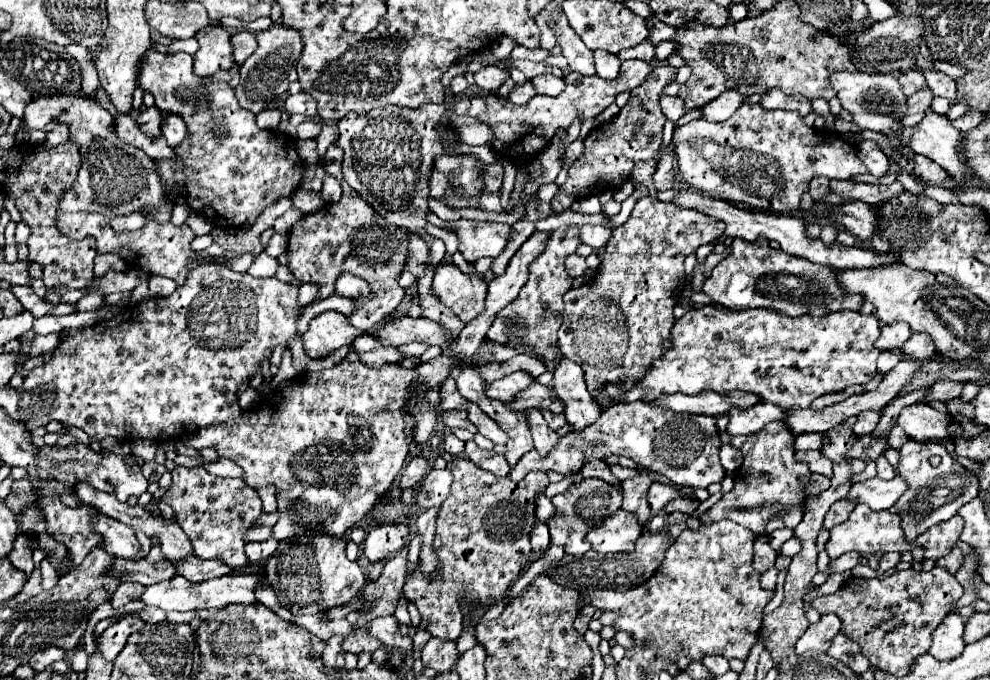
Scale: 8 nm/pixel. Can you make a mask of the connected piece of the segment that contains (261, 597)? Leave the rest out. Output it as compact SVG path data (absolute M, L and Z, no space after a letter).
M259 588L255 591L257 601L274 611L285 621L292 622L293 615L290 611L280 605L278 597L271 588Z

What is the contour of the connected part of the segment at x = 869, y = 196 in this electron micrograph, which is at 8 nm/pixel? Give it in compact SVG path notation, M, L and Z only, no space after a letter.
M831 181L829 189L839 197L845 197L851 201L863 201L869 205L879 205L905 191L899 181L893 181L889 185L881 185L881 183L871 185L871 183L859 183L859 181Z

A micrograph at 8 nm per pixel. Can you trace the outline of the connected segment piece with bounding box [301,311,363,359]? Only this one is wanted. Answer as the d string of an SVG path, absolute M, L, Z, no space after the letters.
M325 311L309 323L309 329L305 335L301 335L301 339L305 341L305 353L313 359L321 359L343 345L351 345L361 333L363 331L347 323L345 315Z

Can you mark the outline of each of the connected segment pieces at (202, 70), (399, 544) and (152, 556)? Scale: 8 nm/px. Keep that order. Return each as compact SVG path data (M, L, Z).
M205 27L195 33L199 51L193 55L193 73L199 77L213 75L221 69L231 69L231 37L223 27Z
M379 523L367 533L363 541L363 551L369 561L379 559L379 555L391 557L407 547L409 539L411 531L407 523Z
M157 545L151 547L151 553L141 561L127 561L127 559L115 557L109 573L119 583L127 579L127 581L139 581L141 585L153 585L175 577L173 565L165 561L165 555L161 555L161 549Z

